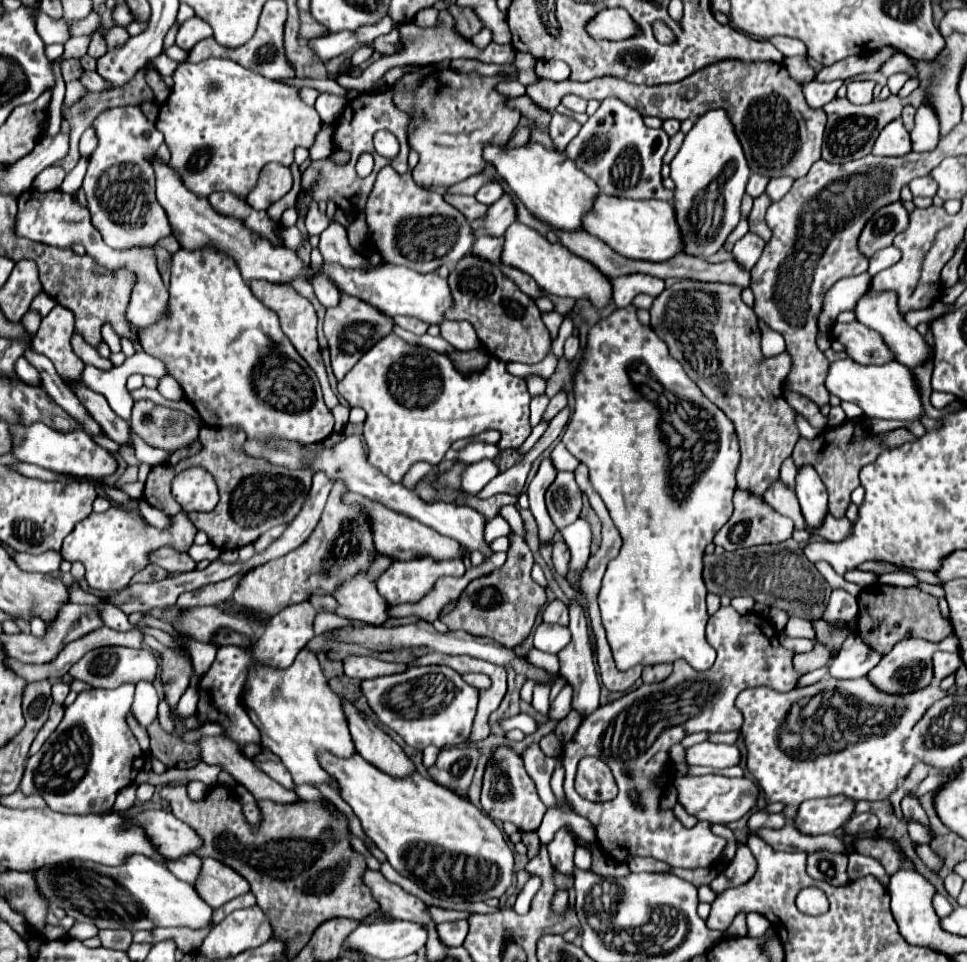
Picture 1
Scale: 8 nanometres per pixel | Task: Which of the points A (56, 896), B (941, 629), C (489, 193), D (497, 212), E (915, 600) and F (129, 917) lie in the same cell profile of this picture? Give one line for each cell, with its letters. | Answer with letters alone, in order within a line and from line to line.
A F
B E
C
D

